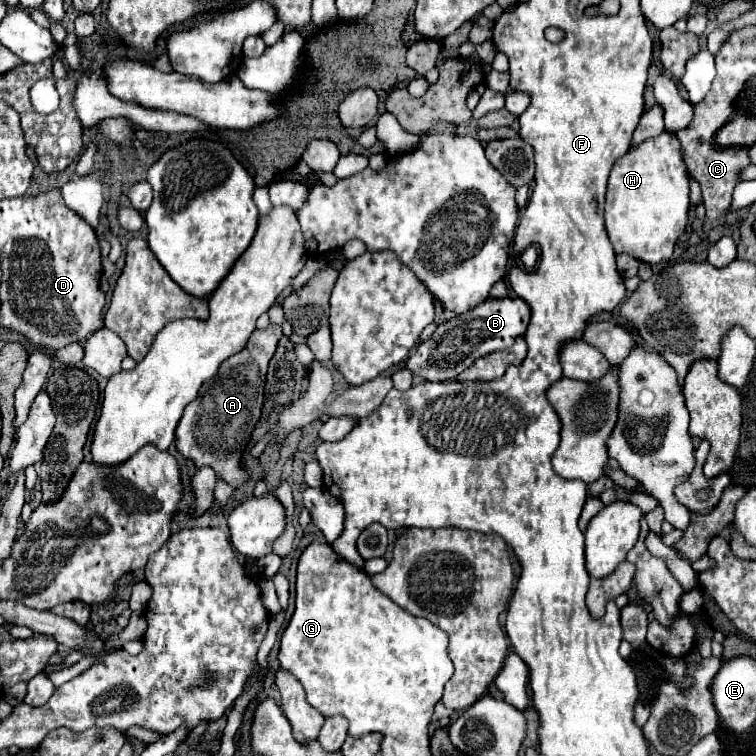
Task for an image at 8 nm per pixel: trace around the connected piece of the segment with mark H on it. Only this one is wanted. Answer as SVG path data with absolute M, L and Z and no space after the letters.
M663 131L619 157L605 193L605 227L615 253L627 253L645 263L669 261L675 241L687 229L689 183L691 175L675 133Z

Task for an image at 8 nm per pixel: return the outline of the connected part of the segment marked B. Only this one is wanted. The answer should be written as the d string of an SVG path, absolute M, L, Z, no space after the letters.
M487 299L471 311L439 323L435 333L427 341L421 341L415 353L405 359L403 365L425 381L451 381L475 359L511 347L513 341L525 333L527 323L529 307L521 299Z

